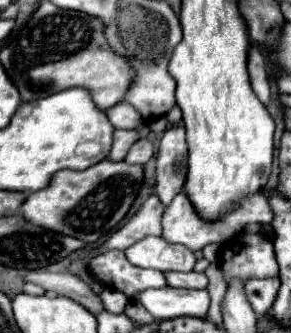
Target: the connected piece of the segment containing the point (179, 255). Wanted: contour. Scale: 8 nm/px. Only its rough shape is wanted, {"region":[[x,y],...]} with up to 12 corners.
{"region":[[146,237],[124,253],[132,265],[192,271],[188,247]]}

